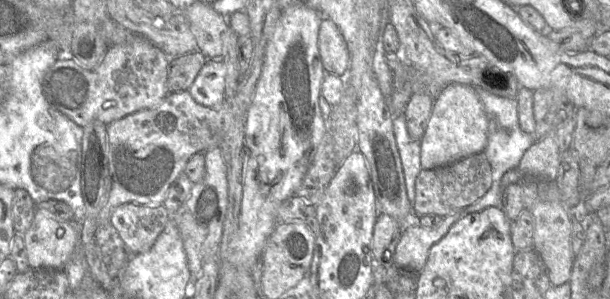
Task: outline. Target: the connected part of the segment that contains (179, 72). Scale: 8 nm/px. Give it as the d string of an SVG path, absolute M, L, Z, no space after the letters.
M200 51L172 57L167 76L169 93L188 91L206 60L207 57Z

